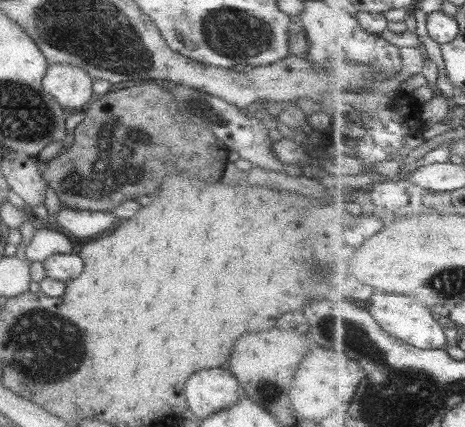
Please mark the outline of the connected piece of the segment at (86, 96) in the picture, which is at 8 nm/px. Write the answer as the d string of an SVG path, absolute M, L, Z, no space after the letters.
M65 63L50 65L42 87L69 113L86 108L96 98L92 91L95 81L83 68Z

